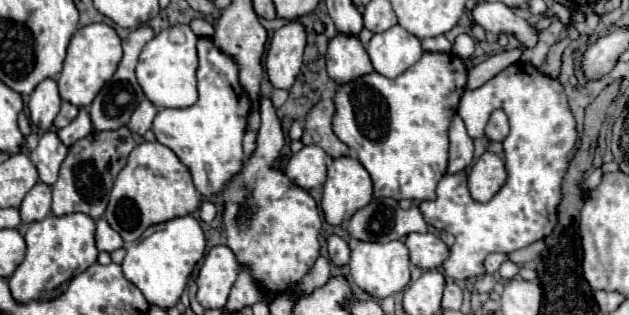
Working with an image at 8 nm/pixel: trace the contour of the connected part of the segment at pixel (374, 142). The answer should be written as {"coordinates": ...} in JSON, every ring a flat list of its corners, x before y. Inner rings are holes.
{"coordinates":[[423,52,421,60,395,80,385,78,379,72,369,72,353,82,337,84,333,96,333,132,351,152,357,154,357,160,369,172,377,198,429,200,435,196,435,186,445,176,447,168,447,130,457,112,465,82,467,68,459,56,447,52]]}

